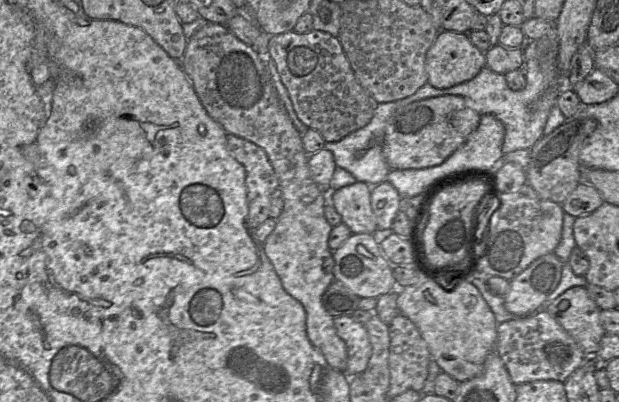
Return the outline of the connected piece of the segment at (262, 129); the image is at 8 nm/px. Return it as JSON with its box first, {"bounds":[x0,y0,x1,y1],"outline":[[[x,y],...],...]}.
{"bounds":[180,22,347,373],"outline":[[[207,22],[188,40],[180,65],[191,81],[193,88],[209,116],[218,122],[227,134],[242,137],[261,147],[267,154],[278,179],[282,192],[283,210],[272,233],[263,243],[266,256],[272,263],[285,291],[302,304],[306,313],[306,332],[311,344],[324,356],[328,366],[345,373],[347,347],[338,336],[334,318],[322,304],[322,296],[334,281],[333,251],[328,246],[332,226],[324,215],[328,193],[320,188],[311,177],[302,135],[294,126],[272,80],[267,57],[254,47],[239,40],[226,25]]]}

